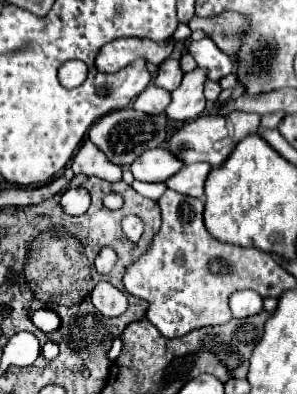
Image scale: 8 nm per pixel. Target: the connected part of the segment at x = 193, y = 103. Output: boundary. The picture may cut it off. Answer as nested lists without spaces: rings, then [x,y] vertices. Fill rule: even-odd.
[[[201,67],[185,73],[181,85],[171,93],[173,99],[165,111],[169,119],[183,121],[183,123],[193,121],[205,109],[205,97],[203,97],[205,79],[207,73]]]

